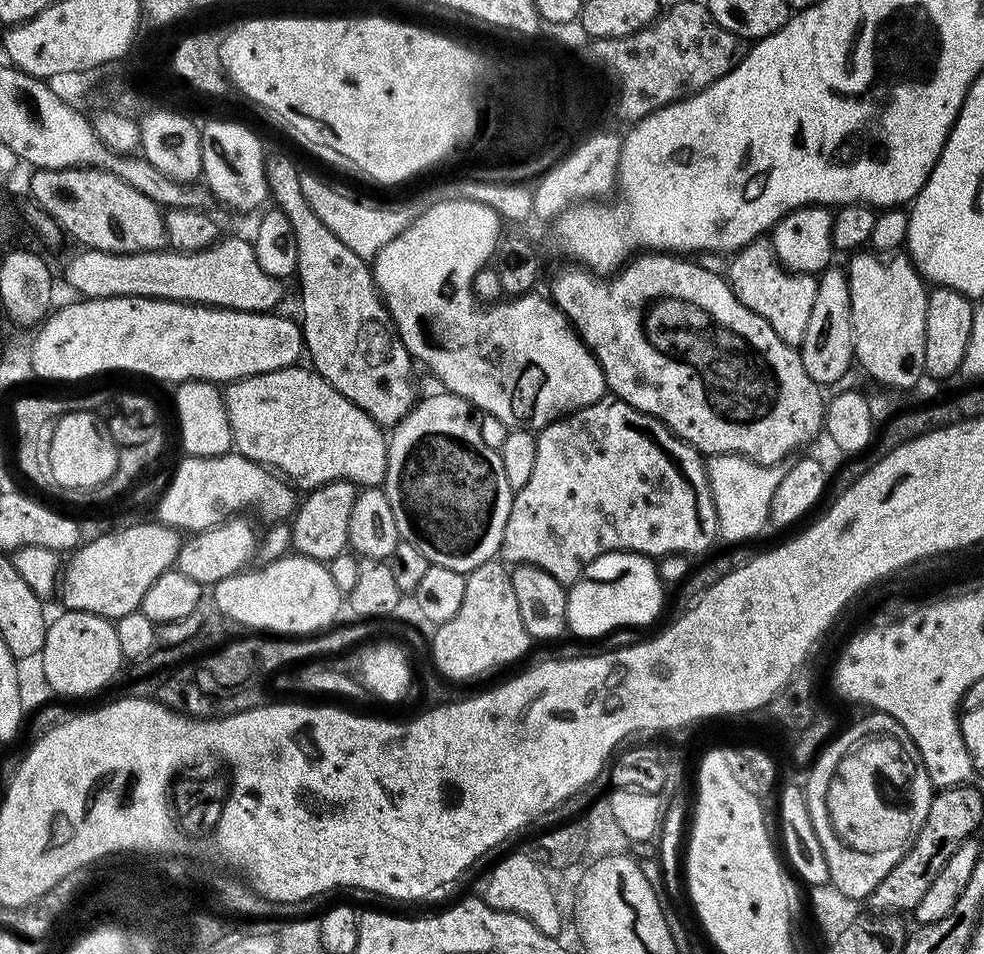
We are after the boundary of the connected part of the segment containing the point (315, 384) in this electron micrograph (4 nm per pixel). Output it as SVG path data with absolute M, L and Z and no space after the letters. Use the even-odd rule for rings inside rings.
M311 367L279 368L266 374L233 380L223 389L224 405L232 431L232 447L240 455L250 458L287 478L297 489L315 490L333 482L347 482L364 488L384 483L388 465L388 436L385 429L366 414L350 398L342 398Z

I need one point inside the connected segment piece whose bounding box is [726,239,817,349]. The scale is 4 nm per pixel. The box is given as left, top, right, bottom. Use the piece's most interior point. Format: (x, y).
(758, 279)

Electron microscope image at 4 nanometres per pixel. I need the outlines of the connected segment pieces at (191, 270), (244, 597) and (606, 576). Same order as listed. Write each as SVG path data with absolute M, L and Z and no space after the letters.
M232 236L229 240L225 238L219 239L215 244L211 244L209 248L204 248L200 252L181 252L179 250L159 250L151 252L134 252L134 253L112 253L100 252L98 249L89 248L87 250L78 250L64 264L64 280L70 287L76 291L81 297L90 300L106 300L110 296L150 296L158 300L178 300L190 304L199 304L201 306L215 306L218 308L233 308L236 312L271 312L277 306L276 303L284 296L284 288L279 279L270 274L266 274L266 270L262 270L259 265L258 258L255 256L253 245L247 240L239 240L238 237Z
M287 554L256 567L222 578L211 589L215 611L219 615L234 618L234 622L244 630L287 634L292 638L319 633L335 622L340 604L342 608L342 593L325 561L312 556Z
M607 552L584 567L584 573L568 588L566 618L568 632L576 636L604 636L615 628L632 628L635 624L648 624L664 604L666 585L660 580L657 561L637 552Z

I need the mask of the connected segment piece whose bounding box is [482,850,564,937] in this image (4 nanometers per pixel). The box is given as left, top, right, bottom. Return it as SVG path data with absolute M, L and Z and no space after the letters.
M527 851L516 852L513 856L504 856L492 868L488 876L488 885L482 892L482 899L491 908L503 912L513 912L538 926L542 934L559 937L560 927L564 924L564 916L560 913L560 904L552 893L552 884L548 881L549 873L532 860Z

